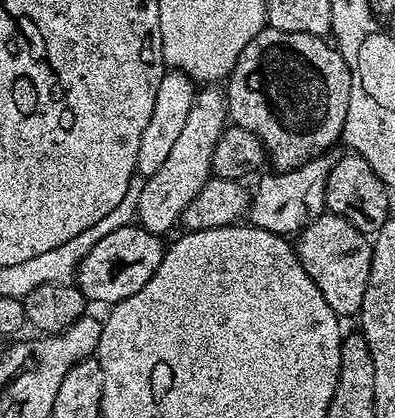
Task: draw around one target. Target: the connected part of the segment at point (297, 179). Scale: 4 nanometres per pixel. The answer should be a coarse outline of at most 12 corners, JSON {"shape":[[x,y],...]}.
{"shape":[[333,159],[259,175],[247,225],[299,235],[325,213]]}

